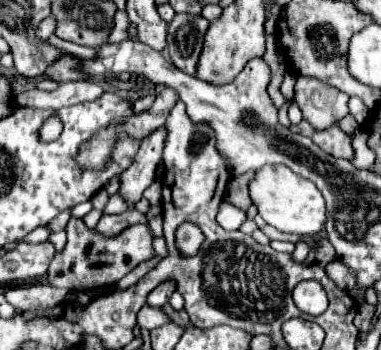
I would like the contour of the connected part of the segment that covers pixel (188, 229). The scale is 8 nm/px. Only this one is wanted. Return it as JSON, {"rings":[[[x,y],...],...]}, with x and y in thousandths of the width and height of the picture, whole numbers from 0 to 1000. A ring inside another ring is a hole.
{"rings":[[[472,640],[467,646],[467,663],[462,663],[462,709],[478,731],[499,737],[509,726],[520,726],[520,709],[530,703],[530,657],[514,646],[514,640]]]}

